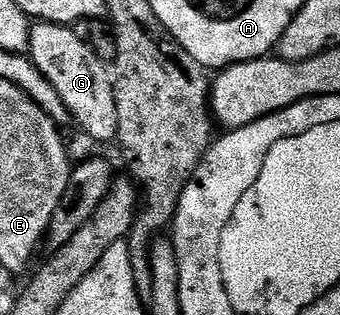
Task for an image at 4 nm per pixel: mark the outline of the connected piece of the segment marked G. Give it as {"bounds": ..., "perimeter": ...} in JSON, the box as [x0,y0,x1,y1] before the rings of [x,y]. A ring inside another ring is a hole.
{"bounds":[27,24,118,141],"perimeter":[[[32,24],[27,55],[40,73],[58,90],[58,98],[68,107],[68,115],[80,123],[80,128],[92,140],[115,141],[118,134],[118,110],[114,102],[113,77],[96,57],[88,41],[74,34],[71,26],[64,24]]]}

